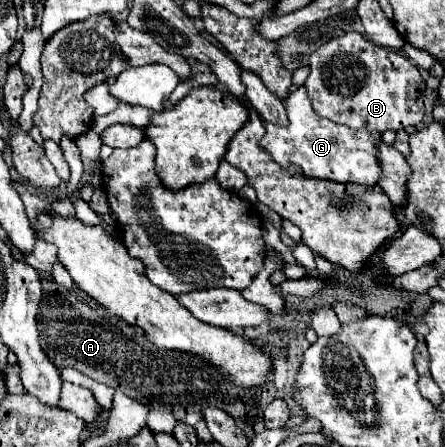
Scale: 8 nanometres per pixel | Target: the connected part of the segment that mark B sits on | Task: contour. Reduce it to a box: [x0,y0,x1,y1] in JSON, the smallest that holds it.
[305,32,425,132]

